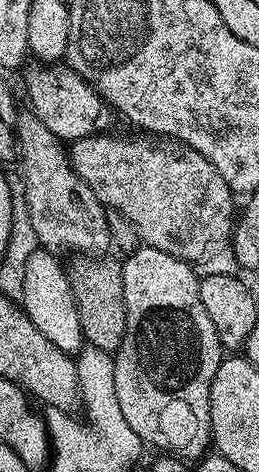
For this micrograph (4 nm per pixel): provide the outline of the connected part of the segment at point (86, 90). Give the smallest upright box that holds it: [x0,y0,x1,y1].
[22,64,113,144]

